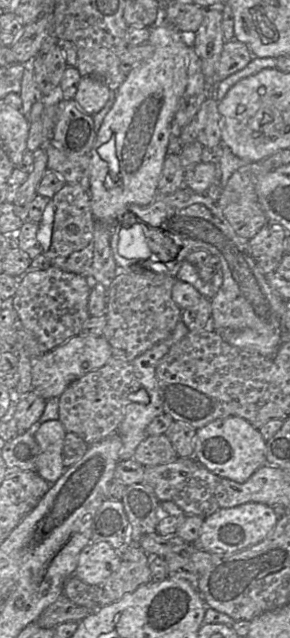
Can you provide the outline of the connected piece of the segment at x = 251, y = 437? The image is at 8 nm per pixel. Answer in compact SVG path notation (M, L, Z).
M238 416L219 418L196 431L193 457L212 473L244 483L257 469L267 464L266 442L259 430L246 419Z

